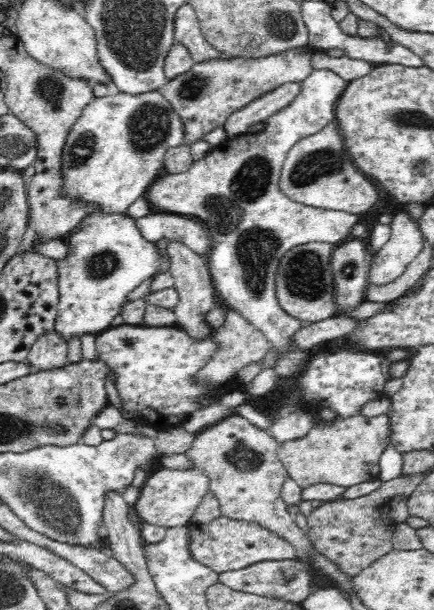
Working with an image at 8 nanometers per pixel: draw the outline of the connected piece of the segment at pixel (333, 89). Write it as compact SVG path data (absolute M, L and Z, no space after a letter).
M315 69L306 79L302 81L300 94L290 102L290 105L284 107L280 111L277 111L274 115L271 115L266 120L266 125L262 131L246 131L246 133L240 133L240 135L230 135L219 145L214 145L210 151L204 153L202 159L196 159L194 163L184 173L168 174L162 173L160 177L149 187L149 190L145 193L145 197L149 199L152 207L158 207L162 211L167 211L172 214L179 214L180 216L187 216L193 219L201 221L202 225L207 229L207 232L211 236L211 249L206 253L206 258L209 263L209 270L213 279L213 285L215 290L220 293L220 299L224 301L224 305L227 305L230 309L235 309L238 313L242 314L256 329L259 329L265 336L270 346L275 351L288 351L290 347L290 341L294 335L294 331L298 331L301 328L300 320L292 317L286 310L280 305L276 293L276 280L277 271L281 265L281 259L283 255L296 247L298 244L307 243L325 243L333 246L340 245L345 240L351 237L352 227L358 224L358 214L348 213L347 211L334 211L333 209L315 208L312 206L304 205L294 201L293 198L286 197L285 193L279 186L281 178L282 168L287 156L287 153L293 148L293 145L300 141L304 137L314 135L322 131L329 123L336 121L336 108L337 101L342 97L342 93L346 90L349 83L342 79L337 73L327 69Z

